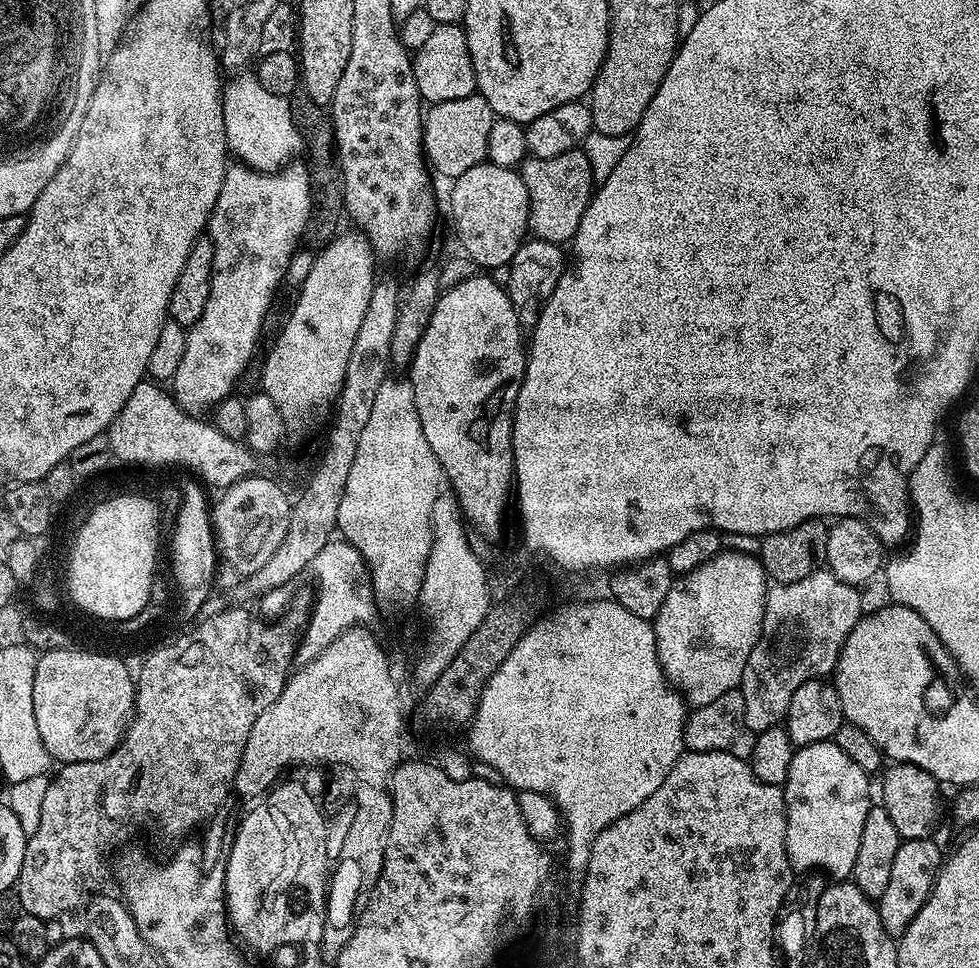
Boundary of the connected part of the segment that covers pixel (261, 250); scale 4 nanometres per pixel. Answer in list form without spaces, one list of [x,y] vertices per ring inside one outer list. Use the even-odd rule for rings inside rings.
[[[239,162],[229,163],[224,171],[224,181],[222,190],[218,194],[218,202],[214,202],[214,210],[208,215],[208,226],[206,234],[214,242],[214,266],[212,267],[212,281],[210,282],[210,298],[206,302],[206,310],[202,318],[187,329],[186,354],[182,354],[182,362],[178,362],[178,370],[173,374],[170,381],[171,395],[175,396],[176,403],[189,414],[200,414],[203,408],[211,409],[222,400],[233,395],[236,383],[240,380],[240,375],[248,368],[248,363],[252,360],[252,355],[256,352],[256,343],[260,340],[260,331],[264,328],[264,319],[268,316],[268,311],[272,308],[272,295],[285,283],[284,276],[287,268],[291,264],[292,256],[301,247],[308,230],[308,221],[312,219],[312,209],[314,207],[314,197],[312,195],[312,178],[308,174],[307,167],[303,163],[293,162],[281,172],[257,172],[255,168],[250,168],[246,164]]]

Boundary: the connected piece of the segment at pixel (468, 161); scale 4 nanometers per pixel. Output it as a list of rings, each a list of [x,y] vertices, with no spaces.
[[[479,94],[454,98],[454,102],[438,102],[427,109],[424,118],[424,154],[431,171],[440,176],[455,178],[466,174],[470,166],[488,159],[490,126],[494,113],[490,102]]]

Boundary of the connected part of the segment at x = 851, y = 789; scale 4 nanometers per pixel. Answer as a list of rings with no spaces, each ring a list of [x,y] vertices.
[[[823,740],[817,744],[806,744],[797,747],[794,758],[790,762],[788,781],[782,786],[784,789],[784,801],[786,802],[786,854],[797,873],[812,872],[817,868],[820,872],[829,872],[832,875],[831,879],[836,882],[844,882],[851,877],[854,862],[858,858],[858,842],[862,842],[862,826],[866,822],[866,814],[870,807],[868,780],[870,780],[869,773],[864,772],[862,766],[855,764],[847,754],[842,754],[842,750],[838,750],[838,746],[832,740]]]

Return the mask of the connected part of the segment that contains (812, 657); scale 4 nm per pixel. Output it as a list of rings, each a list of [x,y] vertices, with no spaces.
[[[827,570],[810,574],[810,578],[802,578],[802,582],[773,583],[769,587],[761,636],[746,662],[744,679],[738,687],[746,698],[746,726],[750,726],[752,732],[765,732],[777,727],[787,716],[790,698],[794,698],[794,690],[798,690],[802,682],[828,678],[835,673],[840,652],[861,615],[861,593]]]

